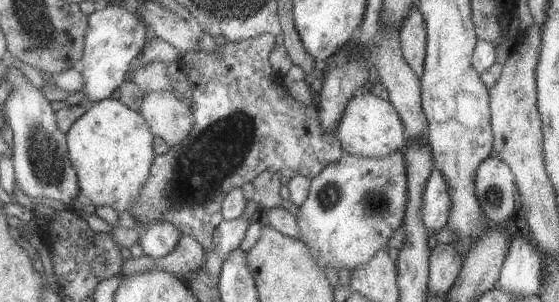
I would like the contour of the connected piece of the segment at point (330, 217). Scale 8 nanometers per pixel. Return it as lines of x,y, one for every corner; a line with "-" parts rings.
394,151
383,157
361,157
360,155
349,155
348,153
340,155
338,160
329,162
322,170
309,180
309,191
306,200
299,206
299,213
295,216
297,220
297,227
301,234
302,241
307,244
310,254
316,261
316,264
323,270
324,265
329,264
328,268
333,268
339,271
339,268
347,268
351,271
355,266
363,265
370,260
373,254
386,246
389,236
394,232
395,228
401,226
403,221
403,214
405,213
406,204
406,183
405,162
403,161
402,151

